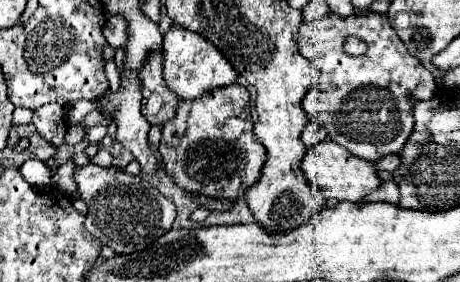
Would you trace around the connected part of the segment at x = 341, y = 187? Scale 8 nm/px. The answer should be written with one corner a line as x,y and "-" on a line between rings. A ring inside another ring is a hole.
333,140
319,142
311,150
307,150
301,166
303,166
303,172
307,174
307,178
321,188
321,192
323,192
325,198
335,198
339,202
341,200
361,202
365,196
369,196
381,184
381,180
377,178
375,164
353,156
351,152
347,152
347,148
335,144

